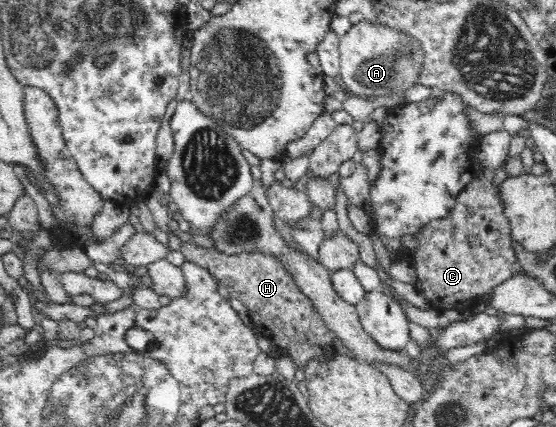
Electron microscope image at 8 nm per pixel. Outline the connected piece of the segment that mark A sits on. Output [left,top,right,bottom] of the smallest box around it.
[340,20,423,96]

